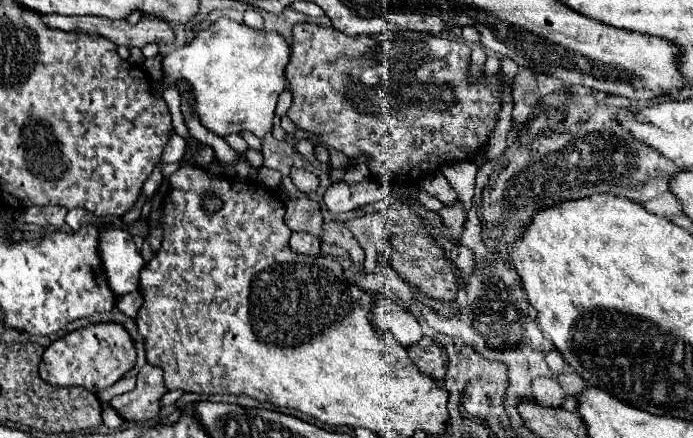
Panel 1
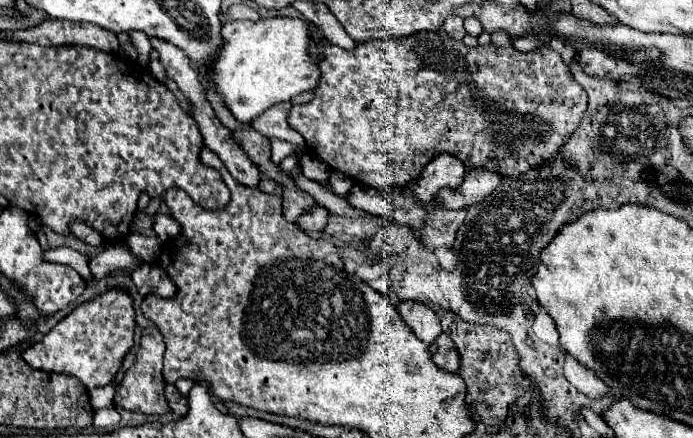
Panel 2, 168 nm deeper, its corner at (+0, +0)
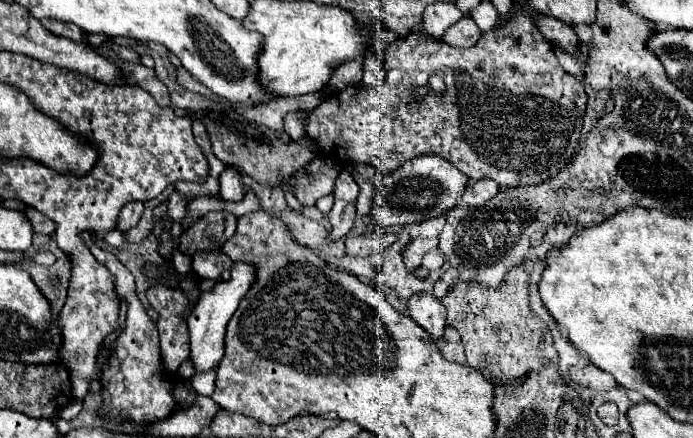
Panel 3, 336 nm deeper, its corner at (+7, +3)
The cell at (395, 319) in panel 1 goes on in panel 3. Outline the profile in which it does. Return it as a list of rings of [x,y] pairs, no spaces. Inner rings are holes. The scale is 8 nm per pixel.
[[[417,292],[407,300],[407,310],[409,316],[433,338],[439,338],[443,328],[445,328],[445,318],[447,310],[441,306],[441,302],[433,294],[423,294]]]

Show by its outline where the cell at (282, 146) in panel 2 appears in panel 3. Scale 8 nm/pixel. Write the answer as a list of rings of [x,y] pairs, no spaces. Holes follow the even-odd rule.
[[[305,111],[291,112],[284,119],[284,130],[292,140],[298,141],[305,135]]]

